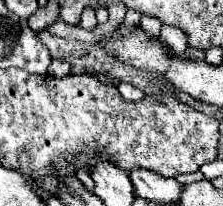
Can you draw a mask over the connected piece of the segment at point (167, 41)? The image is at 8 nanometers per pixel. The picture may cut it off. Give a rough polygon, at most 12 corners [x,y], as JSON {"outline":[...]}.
{"outline":[[171,26],[161,28],[159,40],[173,52],[187,50],[187,36]]}

